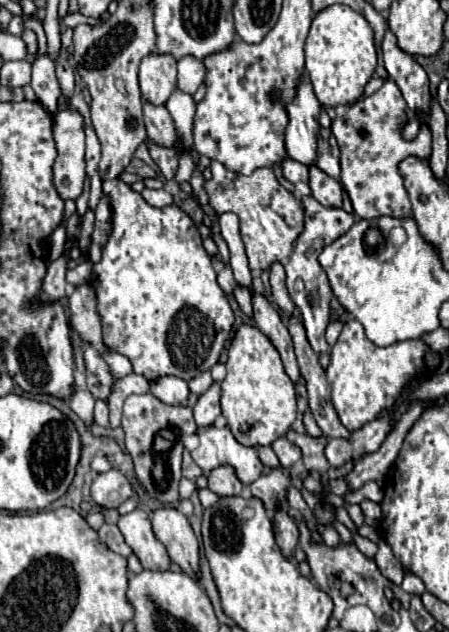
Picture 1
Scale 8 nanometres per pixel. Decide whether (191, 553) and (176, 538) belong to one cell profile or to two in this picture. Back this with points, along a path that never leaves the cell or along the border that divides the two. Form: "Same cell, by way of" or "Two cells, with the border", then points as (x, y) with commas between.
Same cell, by way of (191, 550)

